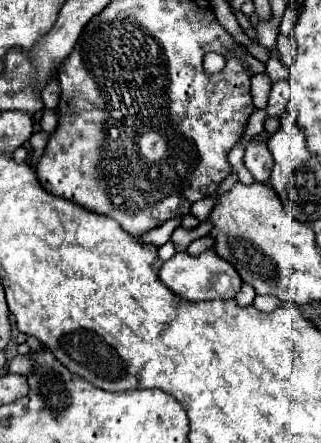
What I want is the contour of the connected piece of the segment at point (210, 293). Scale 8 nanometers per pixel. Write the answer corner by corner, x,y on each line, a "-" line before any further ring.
214,248
202,252
200,256
190,256
188,252
174,254
168,262
162,264
158,278
180,298
186,298
190,302
202,302
202,300
232,300
240,292
242,280
240,274
232,268
232,264
224,262

